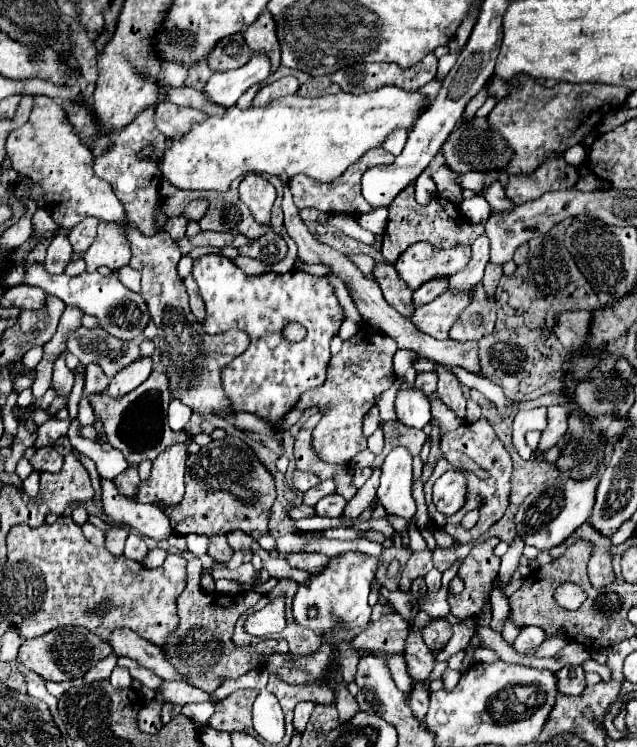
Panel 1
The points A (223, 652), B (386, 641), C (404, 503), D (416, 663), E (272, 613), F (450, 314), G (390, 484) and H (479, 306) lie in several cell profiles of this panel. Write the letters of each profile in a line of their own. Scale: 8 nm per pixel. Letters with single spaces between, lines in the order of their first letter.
A
B
C G
D
E
F
H

